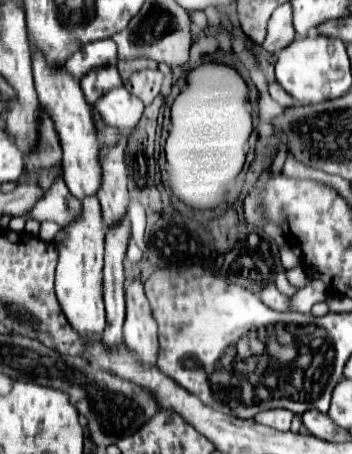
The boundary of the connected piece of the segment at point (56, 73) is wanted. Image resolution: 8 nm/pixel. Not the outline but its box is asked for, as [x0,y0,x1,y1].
[33,54,101,200]

